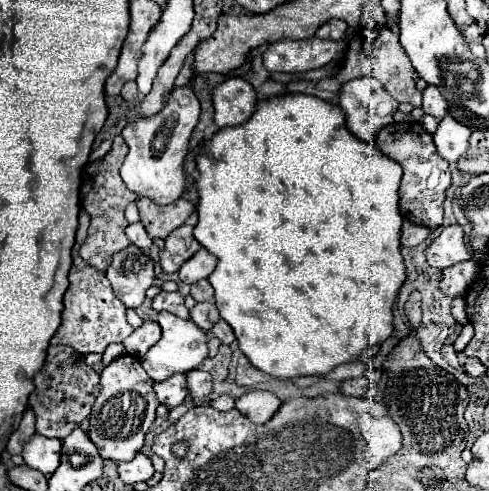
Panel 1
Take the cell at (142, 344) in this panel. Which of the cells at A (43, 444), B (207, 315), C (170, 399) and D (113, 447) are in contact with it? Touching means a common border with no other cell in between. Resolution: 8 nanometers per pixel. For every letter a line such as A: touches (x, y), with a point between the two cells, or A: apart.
A: apart
B: apart
C: apart
D: touches (133, 356)

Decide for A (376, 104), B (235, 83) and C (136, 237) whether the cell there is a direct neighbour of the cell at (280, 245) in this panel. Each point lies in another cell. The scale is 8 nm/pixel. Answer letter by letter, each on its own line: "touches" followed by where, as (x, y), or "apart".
A: touches (349, 129)
B: touches (242, 122)
C: apart

